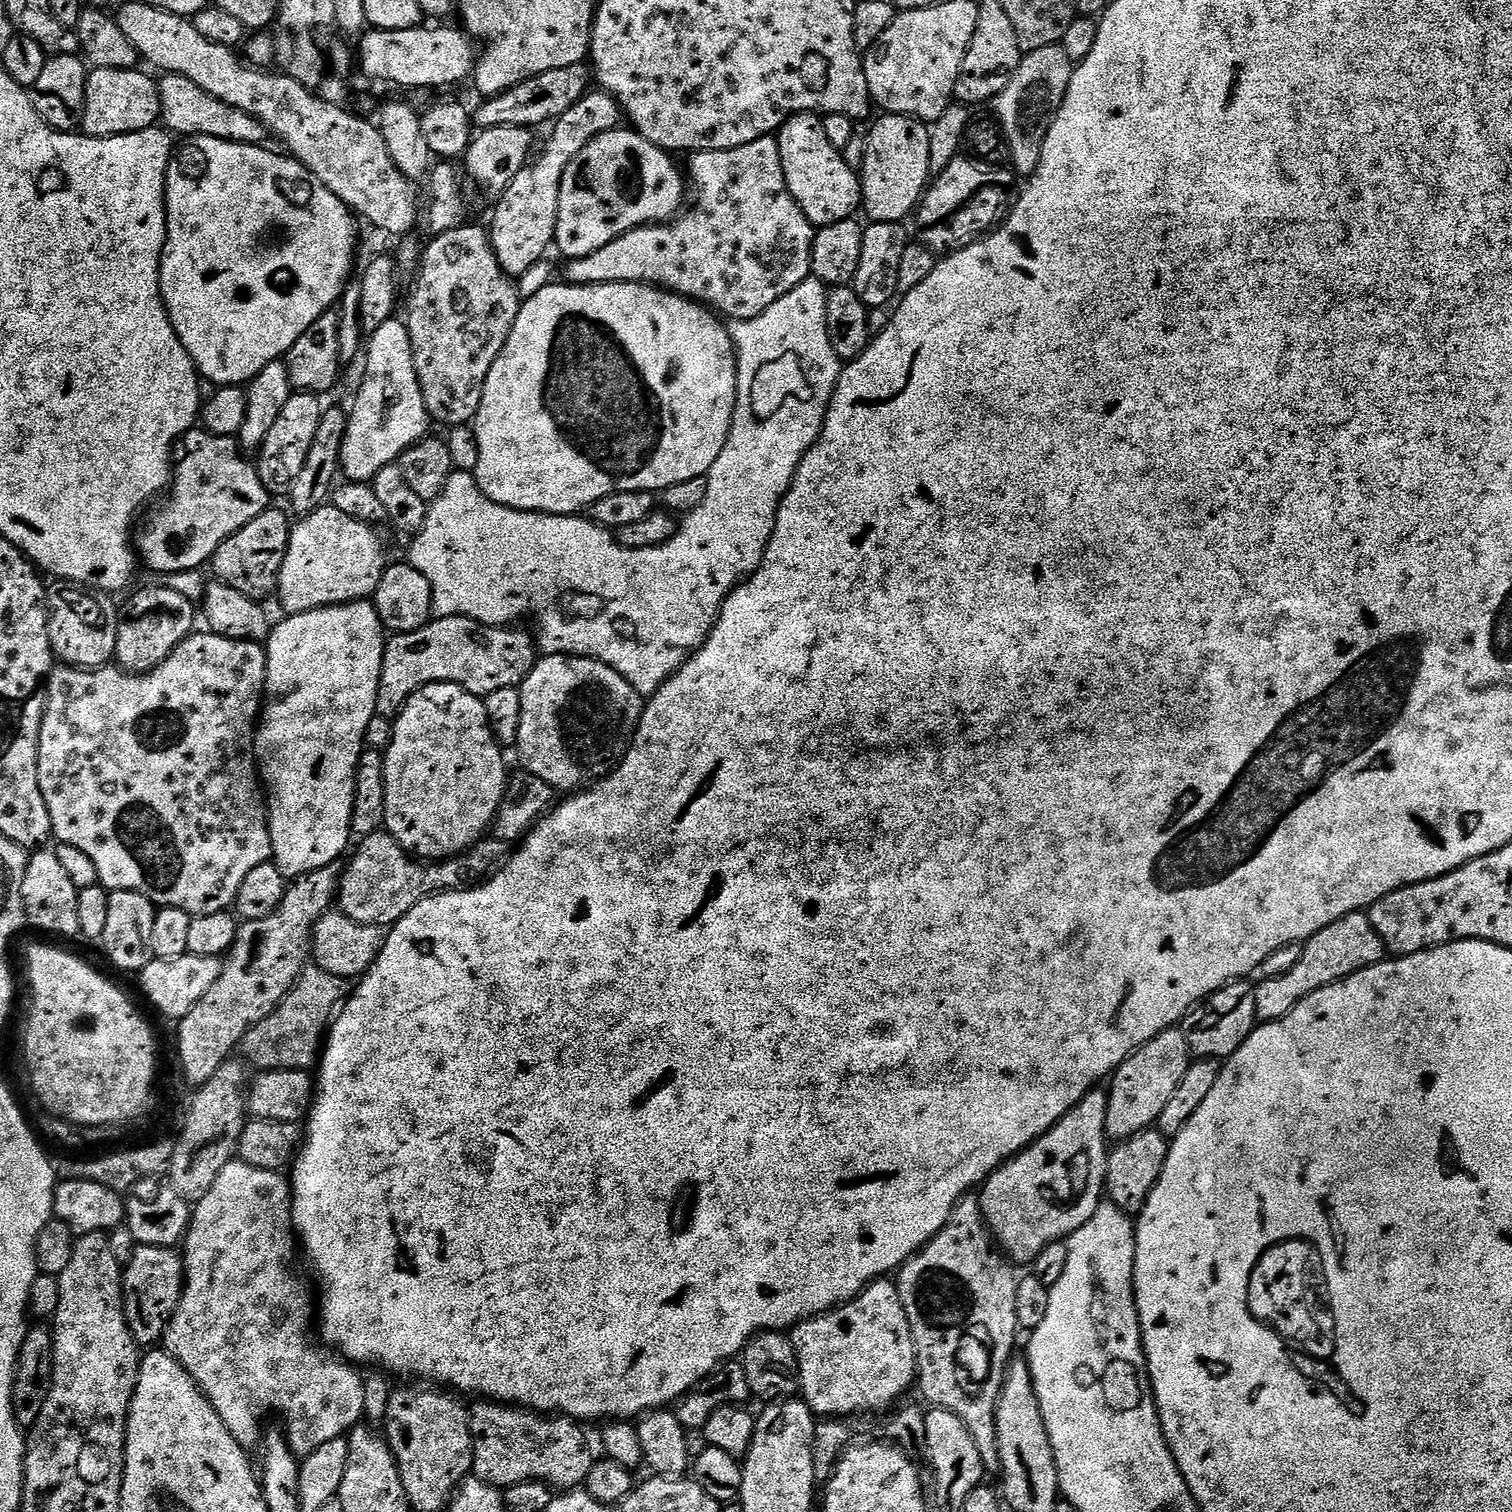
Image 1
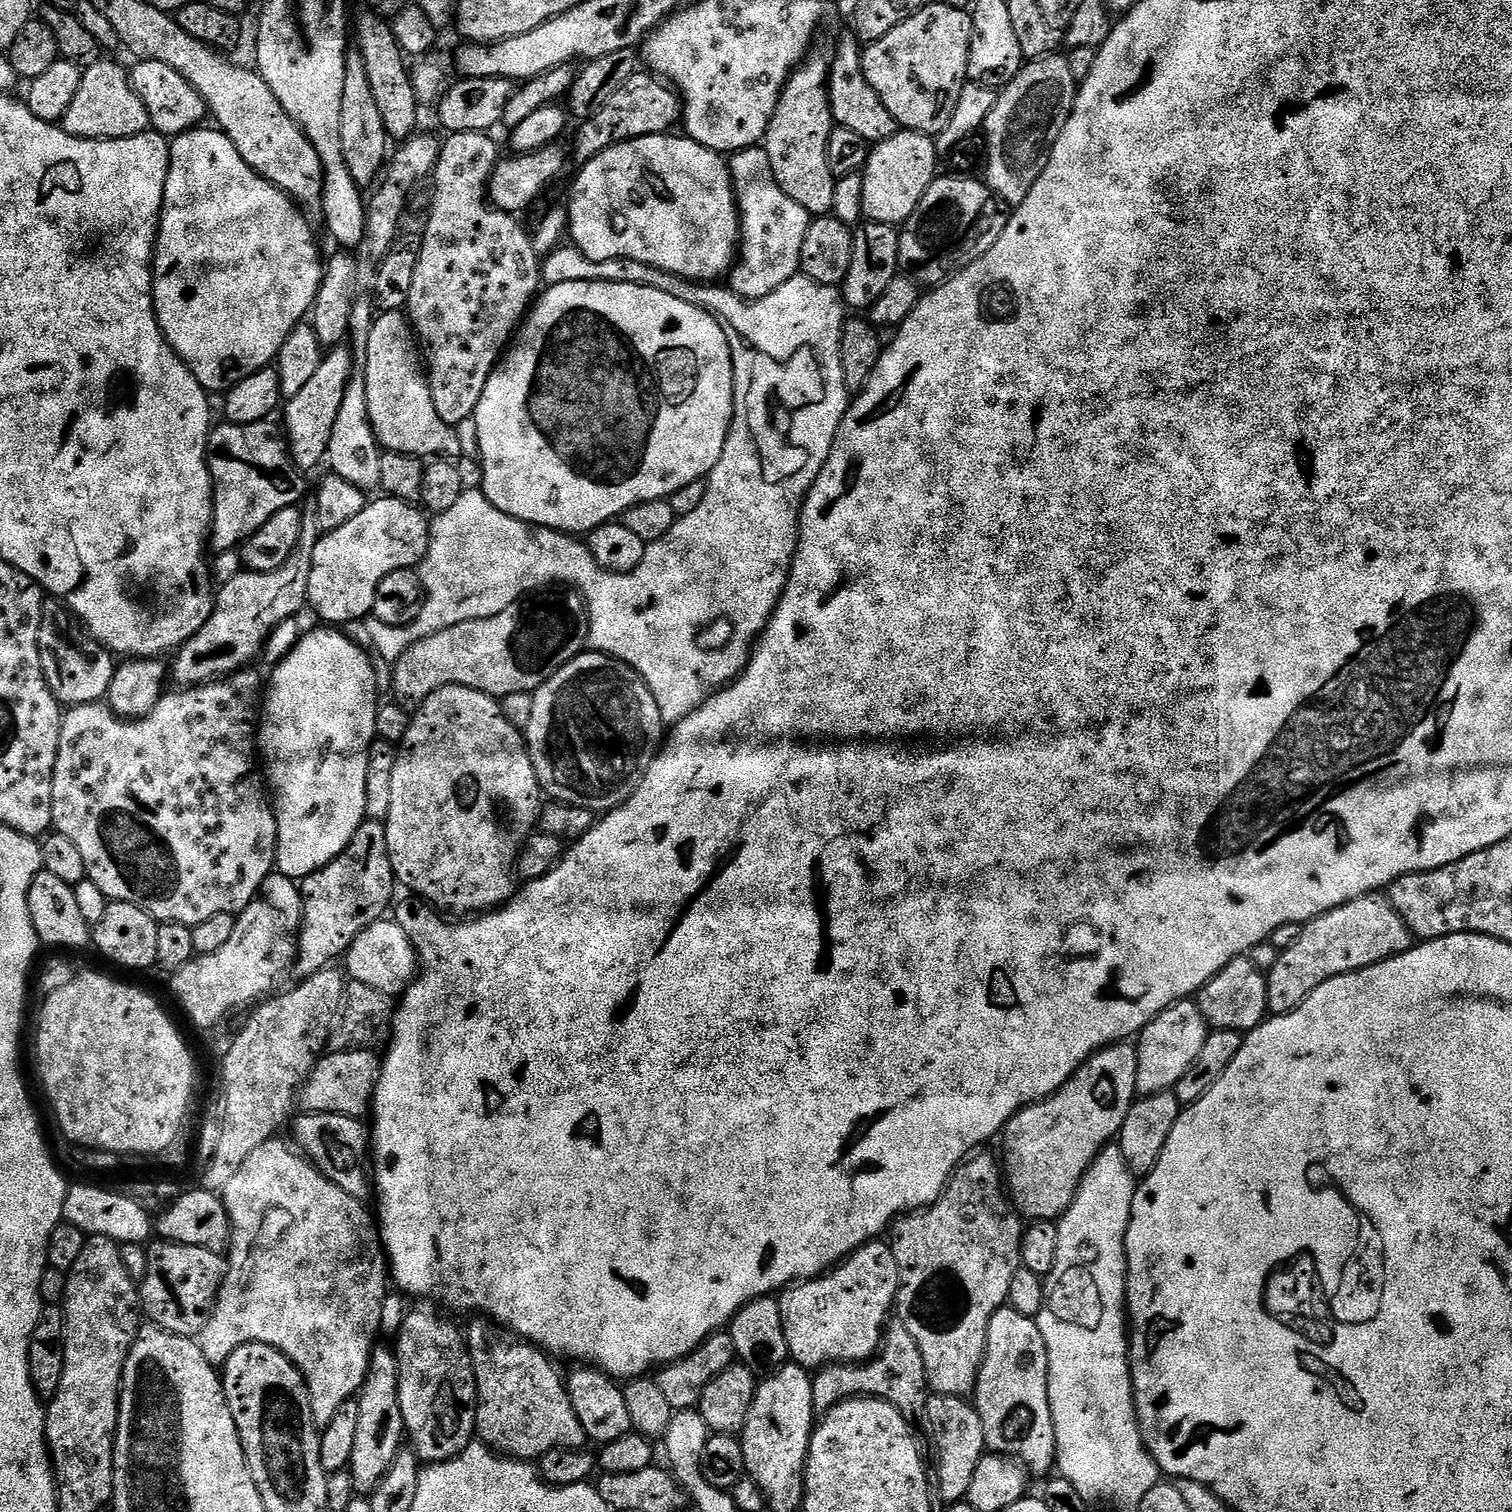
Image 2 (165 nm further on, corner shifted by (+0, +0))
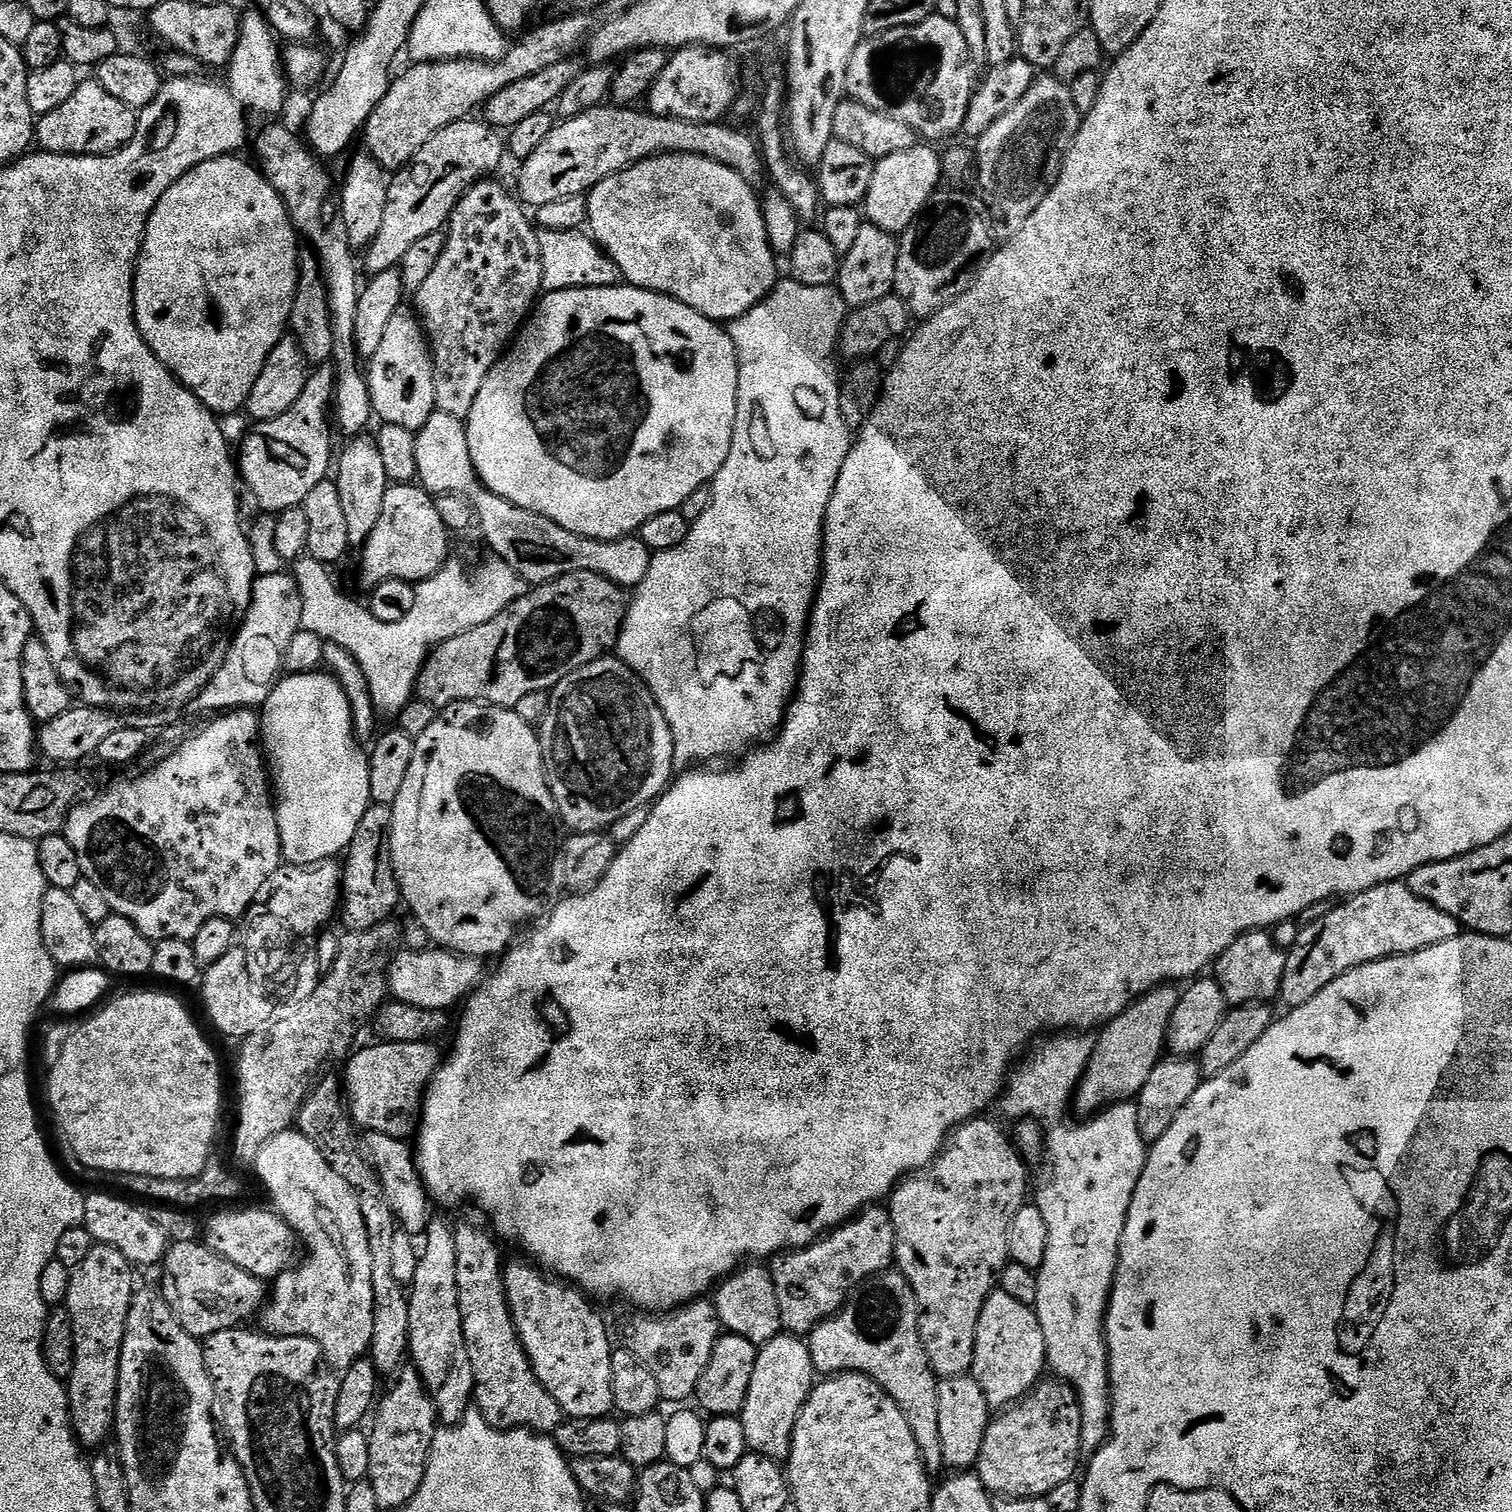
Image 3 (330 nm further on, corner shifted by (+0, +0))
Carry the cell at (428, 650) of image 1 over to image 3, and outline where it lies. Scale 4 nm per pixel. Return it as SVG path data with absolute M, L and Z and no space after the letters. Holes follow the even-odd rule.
M571 572L565 576L560 576L557 580L535 585L531 590L525 591L523 596L519 596L513 604L506 606L506 610L502 610L502 614L490 618L490 622L482 622L482 626L474 626L454 638L443 640L442 643L435 645L432 651L428 653L424 663L420 665L420 675L416 678L415 695L419 699L430 702L438 710L446 709L451 704L457 704L459 700L478 700L485 704L494 704L497 708L515 709L516 703L524 695L551 690L558 682L562 682L562 678L566 678L566 674L570 674L595 660L605 659L616 647L616 640L620 636L620 627L624 624L625 611L625 589L619 588L614 582L610 582L598 574Z

